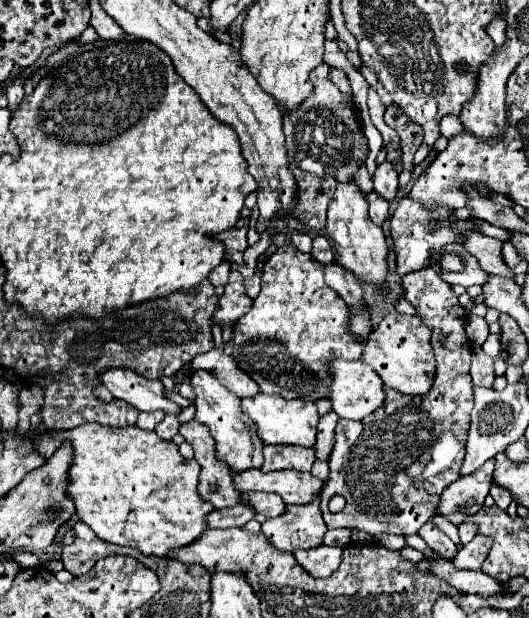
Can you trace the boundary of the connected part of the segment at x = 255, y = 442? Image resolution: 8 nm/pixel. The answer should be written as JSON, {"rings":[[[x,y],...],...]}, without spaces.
{"rings":[[[198,371],[192,377],[192,387],[196,391],[196,419],[204,425],[208,425],[214,441],[216,441],[216,459],[226,463],[232,473],[242,473],[246,469],[260,469],[264,459],[262,459],[262,439],[256,433],[254,421],[250,421],[242,409],[240,409],[240,399],[230,393],[220,381],[206,371]]]}

